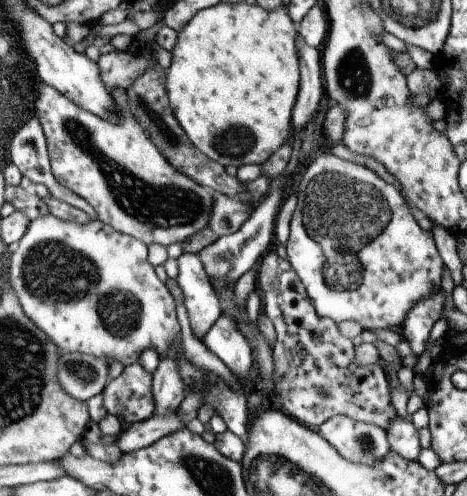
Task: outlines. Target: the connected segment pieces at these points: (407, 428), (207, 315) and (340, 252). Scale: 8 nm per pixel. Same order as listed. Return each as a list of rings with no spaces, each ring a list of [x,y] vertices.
[[[395,415],[391,424],[384,431],[391,451],[398,454],[403,460],[416,460],[421,448],[417,429],[410,420],[403,420]]]
[[[183,252],[176,259],[179,262],[177,282],[183,290],[192,331],[197,338],[204,340],[224,312],[223,303],[209,280],[199,253]]]
[[[322,150],[315,159],[308,160],[296,195],[297,208],[286,252],[319,315],[336,323],[356,322],[362,330],[391,328],[400,326],[417,300],[425,298],[435,288],[441,290],[444,265],[431,231],[423,230],[415,222],[401,193],[375,172]]]

